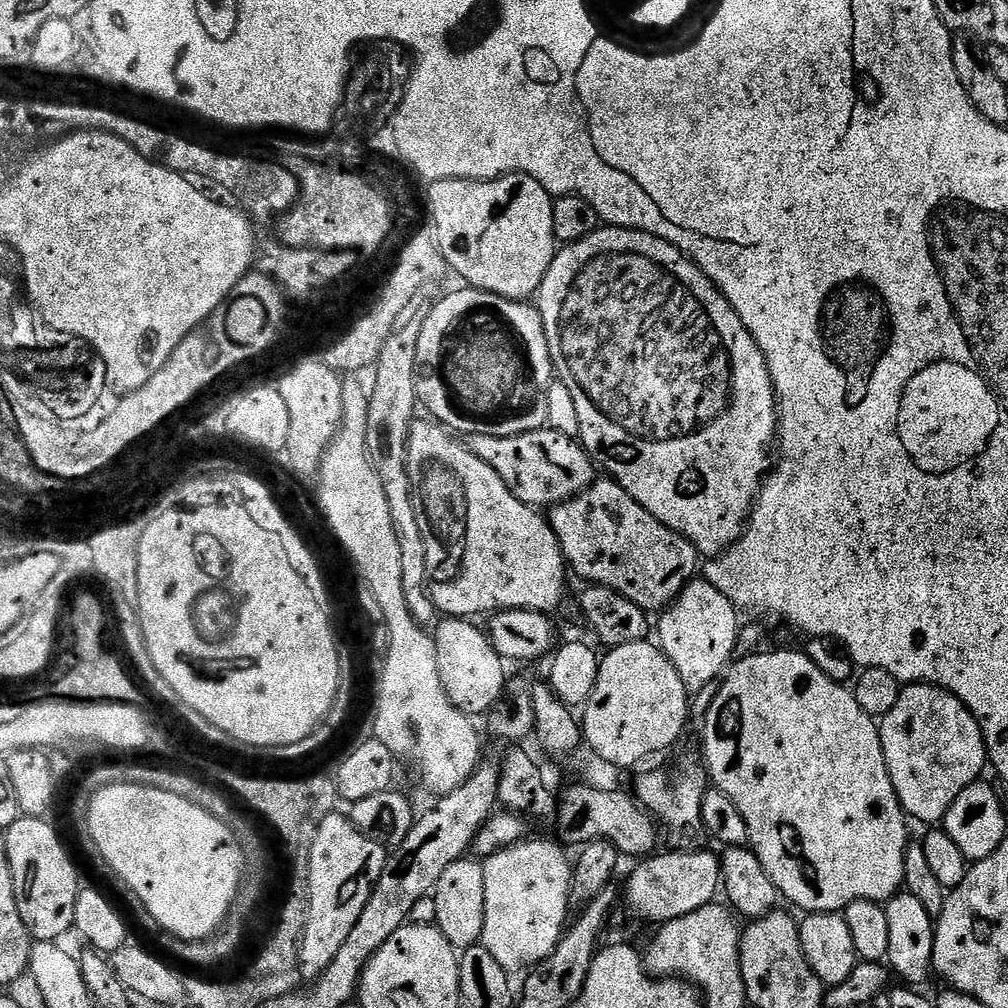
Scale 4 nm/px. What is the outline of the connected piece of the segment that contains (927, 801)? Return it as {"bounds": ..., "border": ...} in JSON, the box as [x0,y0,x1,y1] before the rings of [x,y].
{"bounds":[879,684,989,826],"border":[[[934,684],[901,687],[894,710],[883,716],[879,726],[884,761],[900,804],[913,821],[928,824],[924,826],[939,825],[956,795],[977,783],[989,763],[974,714],[953,692]]]}

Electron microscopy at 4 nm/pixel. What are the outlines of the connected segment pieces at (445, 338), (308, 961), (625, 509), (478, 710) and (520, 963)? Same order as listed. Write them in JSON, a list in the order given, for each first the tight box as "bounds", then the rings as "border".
[{"bounds":[416,286,554,436],"border":[[[460,286],[457,292],[444,296],[436,305],[428,308],[428,317],[418,338],[418,358],[416,359],[416,398],[431,419],[441,423],[453,433],[462,436],[473,436],[474,434],[490,434],[491,436],[517,436],[533,432],[545,427],[548,422],[548,411],[546,410],[546,390],[554,379],[552,371],[552,359],[550,358],[550,346],[546,346],[546,330],[542,326],[540,309],[535,303],[523,300],[507,300],[498,294],[483,292],[477,288]]]},{"bounds":[298,815,390,982],"border":[[[347,815],[327,816],[314,834],[314,846],[308,859],[308,925],[300,943],[298,972],[315,982],[334,962],[338,950],[350,930],[358,922],[358,914],[371,898],[374,886],[390,858],[383,844],[370,839],[352,825]]]},{"bounds":[546,478,698,614],"border":[[[611,478],[593,479],[590,487],[555,505],[546,519],[564,552],[567,567],[589,585],[609,588],[649,614],[668,608],[697,575],[698,553],[686,537],[670,530]]]},{"bounds":[435,618,506,717],"border":[[[444,618],[435,628],[438,678],[442,678],[442,690],[446,690],[446,698],[450,698],[450,702],[454,702],[454,706],[466,715],[483,717],[498,703],[506,687],[504,657],[494,650],[487,631],[483,627],[479,628],[471,619]]]},{"bounds":[480,838,572,974],"border":[[[525,838],[483,861],[486,878],[486,922],[480,944],[509,974],[529,970],[556,950],[569,923],[572,865],[559,843]]]}]

